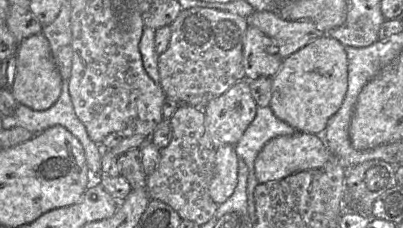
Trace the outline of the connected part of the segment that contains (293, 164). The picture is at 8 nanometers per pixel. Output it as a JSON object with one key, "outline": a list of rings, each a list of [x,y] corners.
{"outline":[[[297,131],[293,135],[273,138],[263,147],[255,160],[255,175],[259,184],[281,180],[300,171],[323,169],[329,156],[322,137]]]}

